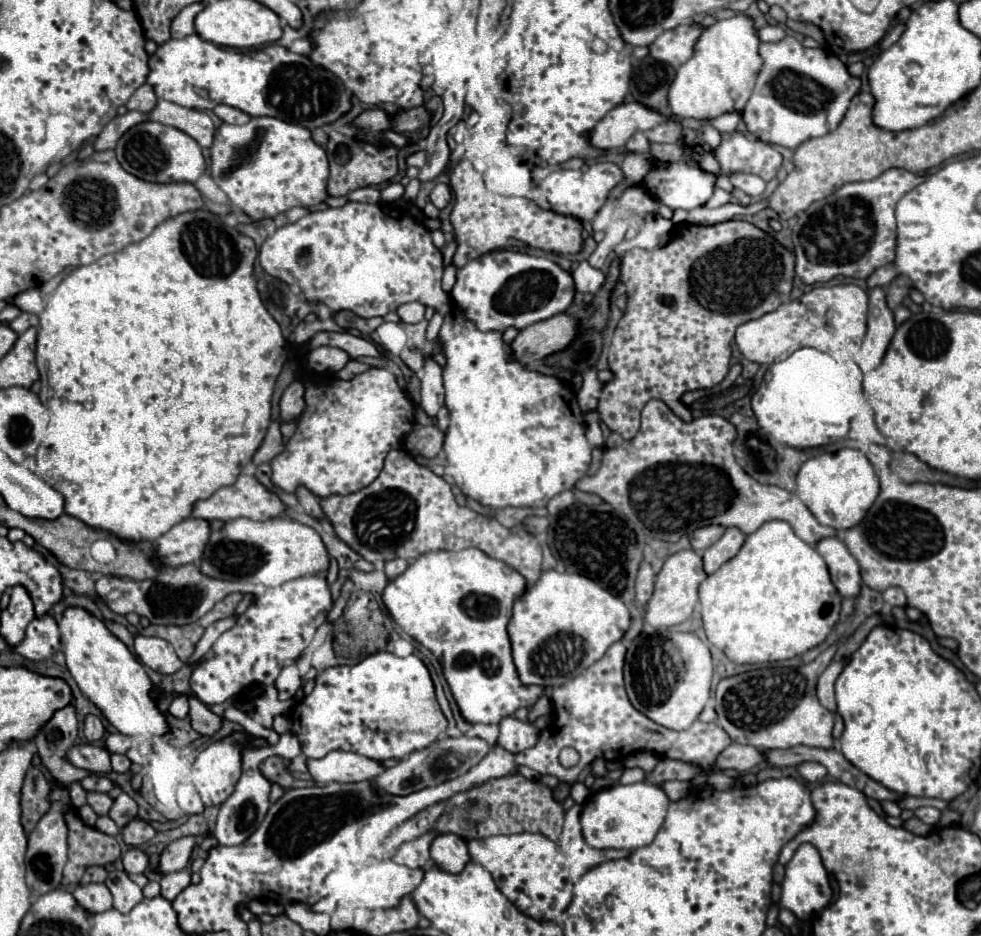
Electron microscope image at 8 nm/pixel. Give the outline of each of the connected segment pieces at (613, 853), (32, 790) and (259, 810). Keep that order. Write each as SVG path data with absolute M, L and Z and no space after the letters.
M573 804L571 810L565 814L565 826L557 840L559 850L567 856L571 880L579 880L587 870L591 870L597 864L603 864L609 860L621 860L631 854L629 850L595 850L595 848L591 848L583 840L581 826L579 826L579 814L581 814L581 806Z
M31 768L25 776L21 808L23 828L25 832L31 832L31 828L39 822L39 816L47 812L47 780L39 768Z
M265 746L261 750L249 750L243 748L241 750L241 760L243 760L243 774L239 778L239 782L235 784L233 794L221 804L219 808L219 816L215 822L215 838L219 844L223 846L237 846L241 842L245 842L251 832L255 832L255 828L259 828L259 824L263 822L267 810L269 810L269 792L271 792L271 784L265 782L263 774L259 772L259 764L261 760L265 760L267 756L273 756L273 752L277 752L277 748L273 746Z

